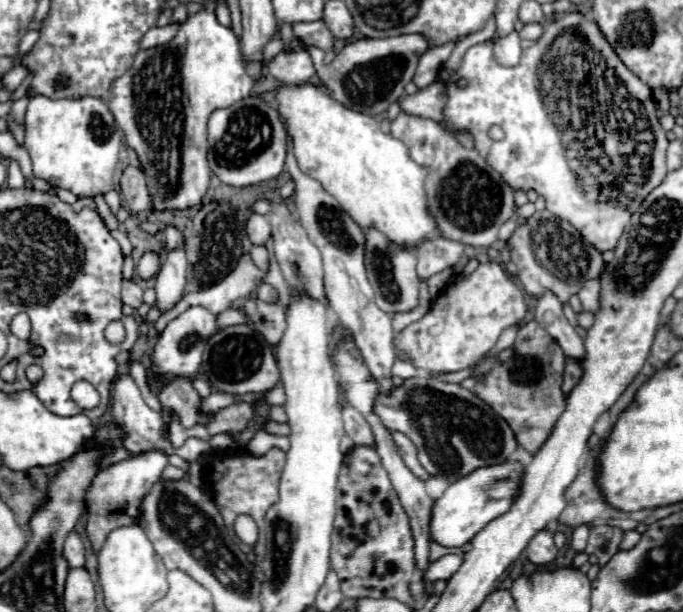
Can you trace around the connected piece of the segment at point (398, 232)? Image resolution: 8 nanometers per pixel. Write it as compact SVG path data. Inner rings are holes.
M313 83L279 85L275 89L275 103L279 117L285 123L289 137L293 139L293 155L297 157L299 169L305 175L317 179L323 189L327 189L327 193L331 193L339 205L343 205L343 209L361 229L375 227L383 231L391 241L405 247L415 247L417 241L437 231L435 221L431 221L431 215L427 213L427 201L423 193L423 181L427 175L425 169L409 159L407 147L399 139L379 129L377 117L345 107L333 99L331 91L325 85Z

